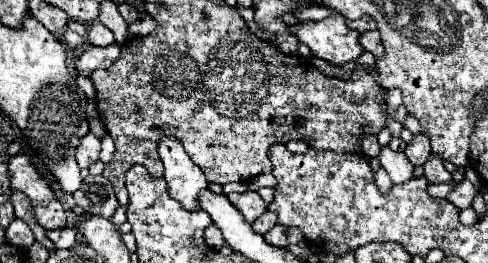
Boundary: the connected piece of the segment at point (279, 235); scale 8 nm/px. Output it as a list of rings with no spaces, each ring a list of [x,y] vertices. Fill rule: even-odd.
[[[274,225],[274,229],[270,229],[268,233],[264,233],[264,239],[276,247],[286,247],[286,227],[284,225]]]

